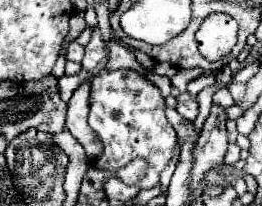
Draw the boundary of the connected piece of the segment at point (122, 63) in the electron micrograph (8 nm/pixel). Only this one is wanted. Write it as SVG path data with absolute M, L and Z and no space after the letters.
M108 42L108 48L110 48L110 60L108 60L106 68L110 68L110 70L132 68L132 70L140 72L142 76L146 76L146 68L136 60L136 56L128 48L124 48L124 46L116 44L116 42Z

